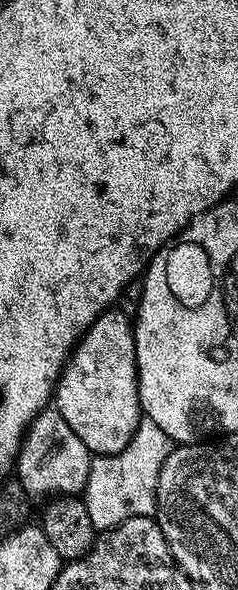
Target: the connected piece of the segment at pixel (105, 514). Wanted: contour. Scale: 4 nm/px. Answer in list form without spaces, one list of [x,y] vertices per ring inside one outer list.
[[[143,418],[132,441],[115,455],[94,455],[86,482],[84,498],[88,517],[92,517],[95,532],[119,527],[132,517],[153,516],[158,510],[158,478],[164,461],[170,456],[172,440],[160,425]]]

